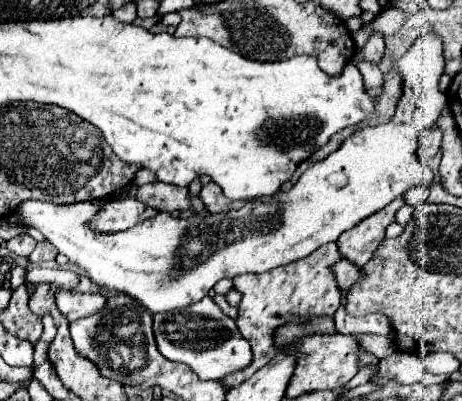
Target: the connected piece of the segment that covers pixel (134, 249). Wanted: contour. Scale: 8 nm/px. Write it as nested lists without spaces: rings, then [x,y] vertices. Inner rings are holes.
[[[428,32],[396,62],[404,90],[390,122],[368,126],[348,136],[336,152],[310,166],[290,192],[278,192],[272,200],[246,202],[238,210],[208,216],[208,232],[218,232],[220,244],[210,248],[208,258],[192,262],[188,270],[182,270],[184,236],[190,232],[190,226],[202,224],[206,216],[174,218],[168,212],[160,212],[128,232],[100,236],[94,234],[86,222],[106,200],[68,206],[30,200],[20,204],[18,212],[28,220],[28,226],[40,230],[60,254],[84,268],[94,284],[136,298],[152,314],[186,308],[202,300],[218,280],[248,272],[260,274],[300,260],[318,246],[336,242],[342,232],[382,210],[408,188],[432,182],[432,172],[416,156],[416,140],[424,128],[436,122],[446,106],[446,96],[438,90],[444,72],[442,50],[440,36]]]

